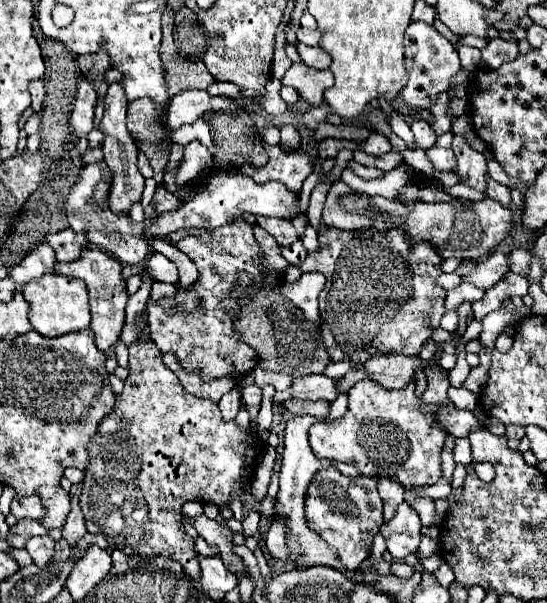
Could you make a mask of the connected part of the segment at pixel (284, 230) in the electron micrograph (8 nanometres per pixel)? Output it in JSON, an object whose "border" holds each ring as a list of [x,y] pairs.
{"border":[[[258,216],[256,222],[270,234],[276,238],[276,242],[280,246],[290,246],[298,240],[298,234],[296,234],[296,228],[292,226],[290,220],[282,220],[282,218],[264,218],[264,216]]]}

